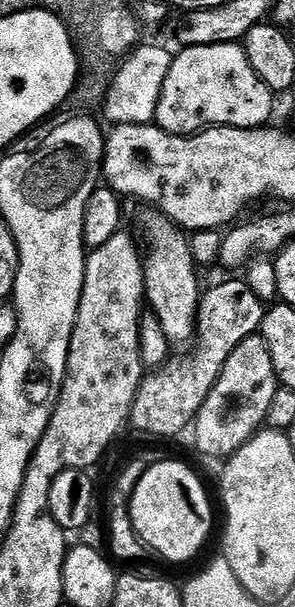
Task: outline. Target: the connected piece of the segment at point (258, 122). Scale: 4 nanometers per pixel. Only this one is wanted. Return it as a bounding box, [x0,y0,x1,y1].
[155,43,272,136]

